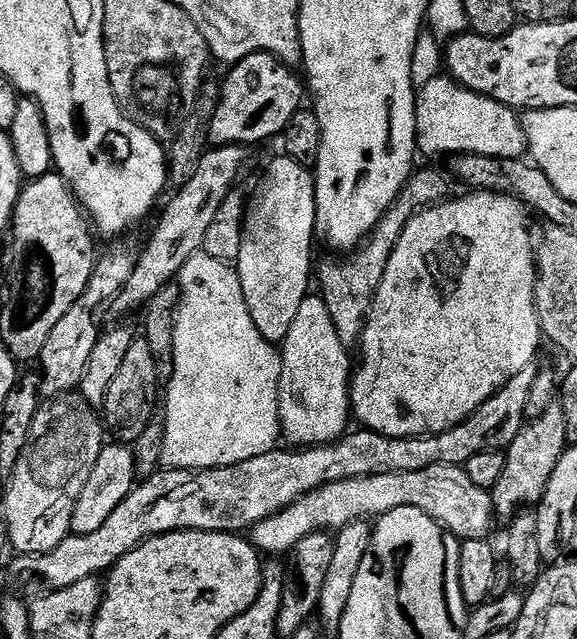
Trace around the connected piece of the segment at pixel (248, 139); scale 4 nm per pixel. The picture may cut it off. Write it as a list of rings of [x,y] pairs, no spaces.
[[[254,52],[239,60],[227,77],[222,77],[219,102],[211,119],[210,143],[215,146],[252,146],[262,140],[282,137],[293,114],[304,107],[305,84],[294,67],[283,64],[268,52]]]

